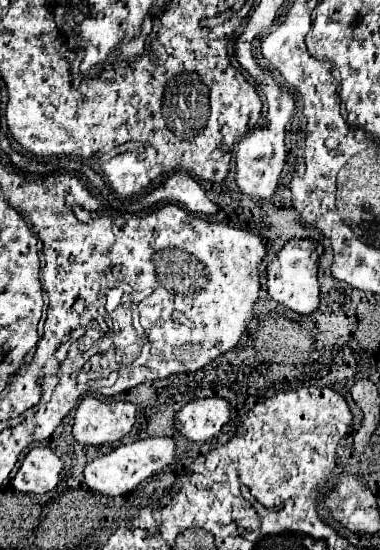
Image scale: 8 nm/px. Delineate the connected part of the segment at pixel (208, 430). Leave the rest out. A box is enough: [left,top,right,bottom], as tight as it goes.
[175,398,231,442]

